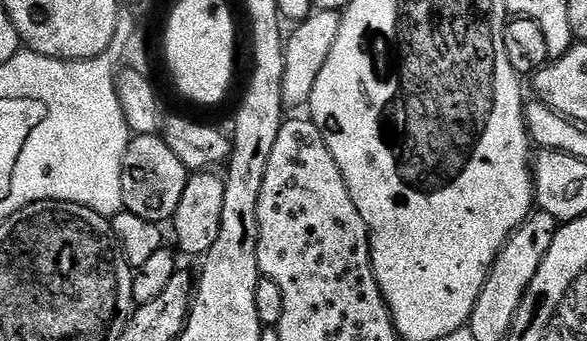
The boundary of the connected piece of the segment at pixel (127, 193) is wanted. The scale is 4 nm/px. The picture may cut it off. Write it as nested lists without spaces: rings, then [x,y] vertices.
[[[136,135],[127,143],[125,160],[121,168],[121,192],[123,209],[141,216],[141,220],[167,224],[174,219],[177,204],[181,204],[181,192],[189,171],[160,135]]]

